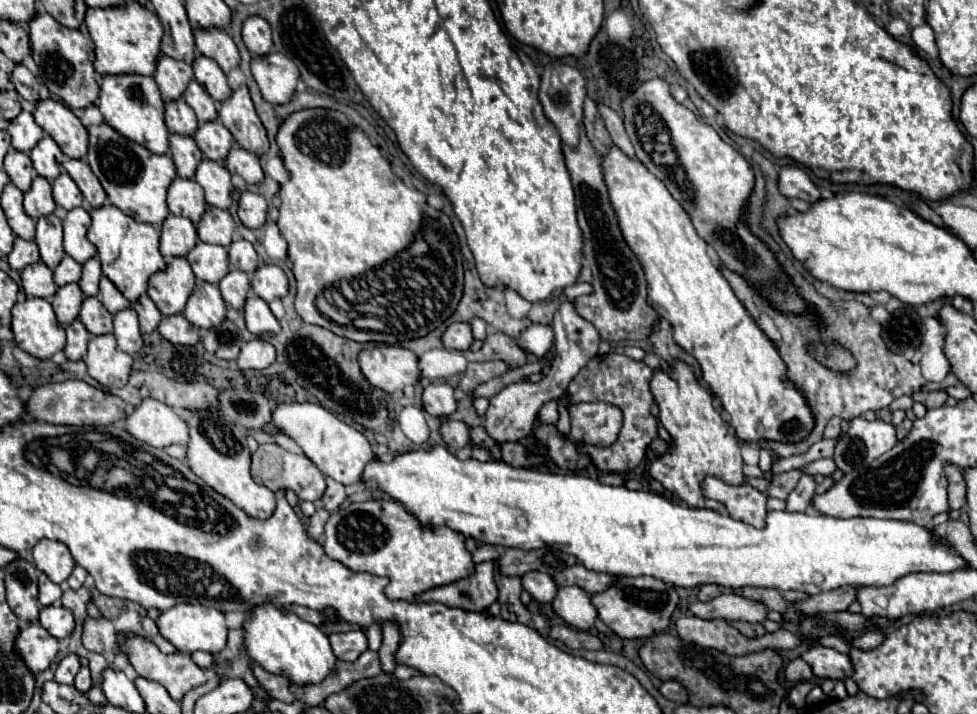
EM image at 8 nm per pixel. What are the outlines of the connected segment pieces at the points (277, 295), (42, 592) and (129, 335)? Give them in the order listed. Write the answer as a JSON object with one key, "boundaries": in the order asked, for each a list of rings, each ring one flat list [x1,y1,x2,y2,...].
{"boundaries":[[[263,265,251,275,251,287,255,295,269,303,273,299,283,299,287,295,289,279,281,267]],[[45,573,39,575,39,601,41,605,55,605,61,599,61,589,57,583,53,583]],[[133,307,119,311,113,317,115,323,115,337,119,343,119,349,133,355,137,351,141,351,143,347,143,339,141,339,141,331,139,331,139,321,137,321,137,313]]]}

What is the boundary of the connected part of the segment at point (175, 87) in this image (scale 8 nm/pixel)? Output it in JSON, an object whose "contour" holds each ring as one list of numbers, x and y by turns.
{"contour":[[163,55,157,63,157,73,153,79,161,89,163,101,177,101,183,97,189,81,193,79,193,67]]}

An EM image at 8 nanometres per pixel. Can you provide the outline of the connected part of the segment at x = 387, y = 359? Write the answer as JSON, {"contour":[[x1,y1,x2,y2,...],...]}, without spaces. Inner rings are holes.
{"contour":[[377,345,361,351,359,365,367,381,387,393,415,385,421,377,417,355,399,345]]}

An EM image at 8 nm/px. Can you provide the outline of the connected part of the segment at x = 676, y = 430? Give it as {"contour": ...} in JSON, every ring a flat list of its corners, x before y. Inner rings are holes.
{"contour":[[673,363,671,371,657,369,651,381,651,391,659,405,659,421,674,441,669,451,651,465,651,475,689,507,713,509,723,513,723,503,703,497,701,483,705,477,717,477,727,485,743,483,743,457,737,437,727,431,721,415,713,407,713,397,699,385,691,367,687,367,685,363]]}

